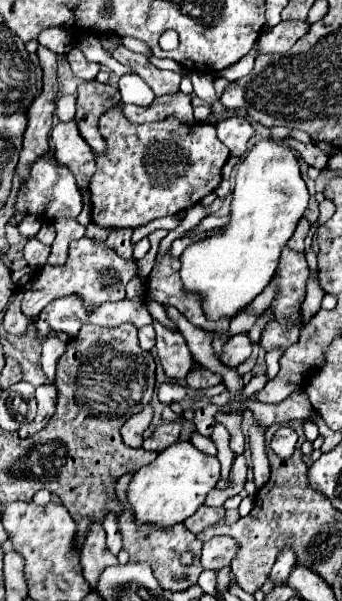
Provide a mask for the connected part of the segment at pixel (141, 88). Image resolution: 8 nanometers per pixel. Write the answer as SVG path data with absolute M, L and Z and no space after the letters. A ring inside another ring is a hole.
M124 74L120 76L118 90L122 94L122 102L148 106L154 100L154 92L150 92L150 86L138 76L138 74Z

